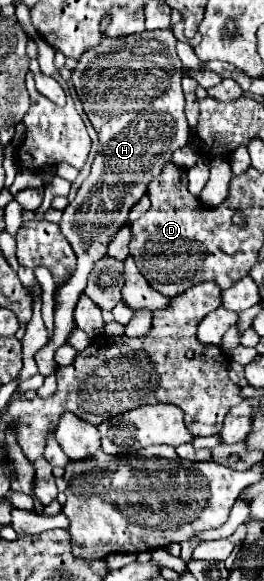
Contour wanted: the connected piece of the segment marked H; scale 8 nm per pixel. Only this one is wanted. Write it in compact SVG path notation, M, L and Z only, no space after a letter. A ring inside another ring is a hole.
M171 29L103 39L99 47L81 55L81 61L73 71L75 91L83 103L85 115L99 133L101 145L93 161L91 175L83 181L77 197L63 211L63 219L59 223L77 255L77 269L57 291L53 335L47 345L35 353L41 375L51 375L57 369L53 359L55 349L67 343L67 337L75 327L73 309L87 285L89 271L107 253L111 233L119 225L127 223L129 209L143 197L149 181L161 173L167 161L171 161L173 151L185 147L189 141L189 127L183 111L185 97L181 91L183 67L175 45L177 39ZM107 77L115 77L115 81L105 81Z

